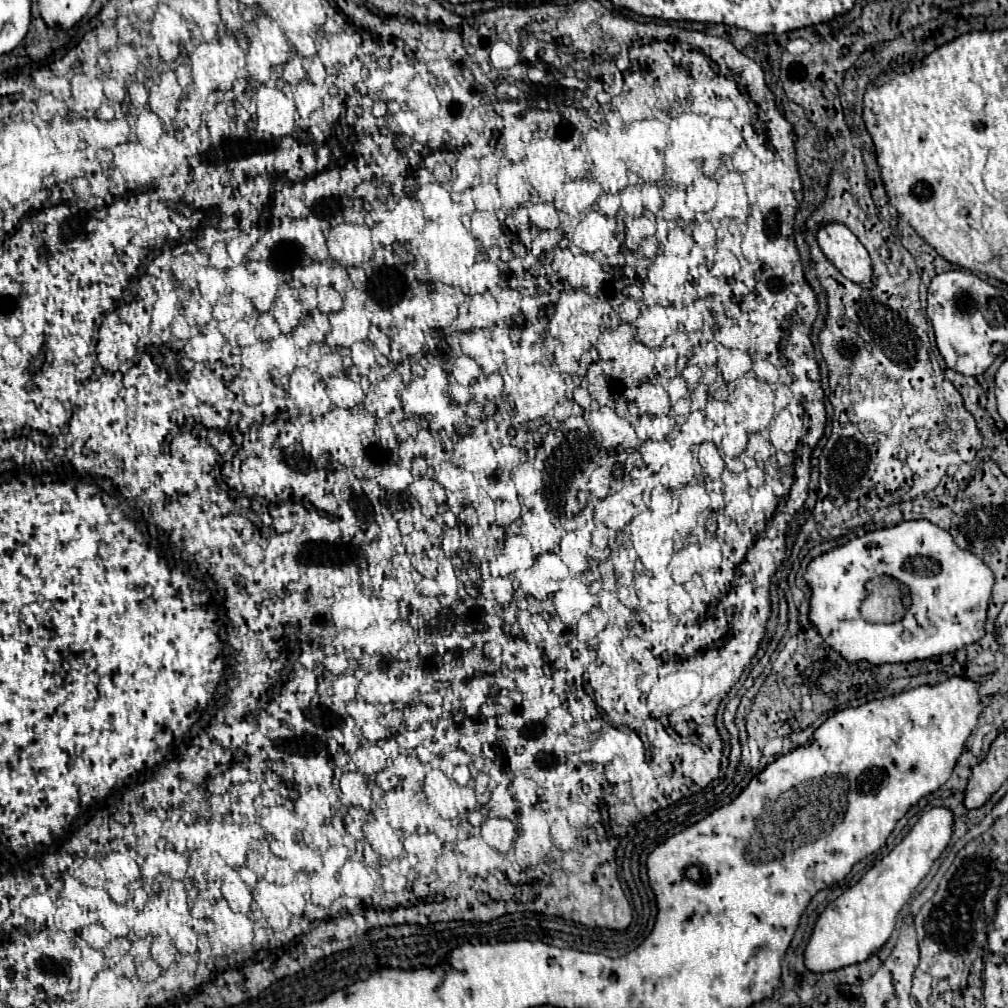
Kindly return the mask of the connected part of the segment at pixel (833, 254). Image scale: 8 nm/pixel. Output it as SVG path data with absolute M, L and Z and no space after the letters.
M821 223L817 231L819 249L851 281L869 285L871 259L867 249L843 223Z

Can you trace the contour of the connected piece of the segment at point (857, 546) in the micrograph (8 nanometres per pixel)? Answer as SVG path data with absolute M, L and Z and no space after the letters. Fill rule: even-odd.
M903 521L905 525L895 525L895 527L887 527L887 529L879 529L879 531L871 531L871 533L865 533L863 537L857 537L841 547L835 547L819 557L815 557L809 565L807 565L807 571L805 571L805 583L809 585L811 589L811 599L809 599L809 621L811 625L819 631L819 635L825 639L825 643L837 651L845 661L849 663L857 663L857 661L867 661L871 665L883 665L883 663L909 663L909 661L917 661L917 659L929 659L929 657L937 657L937 655L945 655L945 653L955 653L959 649L963 649L965 645L977 641L981 635L983 635L983 625L985 625L985 613L987 613L987 605L989 605L989 597L991 597L991 587L993 587L993 573L989 571L989 567L977 559L973 553L969 551L963 551L959 549L951 535L943 529L937 529L937 525L929 523L929 521ZM875 575L891 575L895 579L899 579L901 583L905 583L911 591L911 607L905 611L905 617L901 621L895 621L895 623L869 623L865 621L861 615L859 615L859 607L861 607L861 601L865 597L865 583L875 577Z

